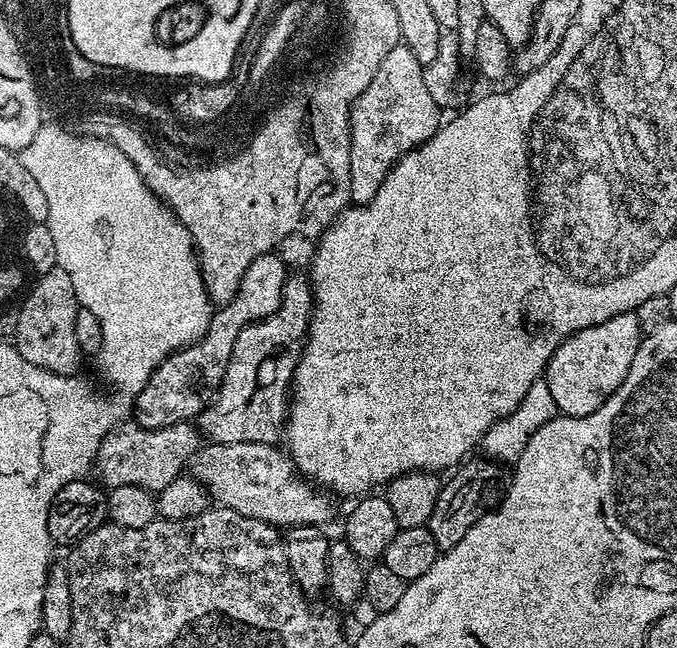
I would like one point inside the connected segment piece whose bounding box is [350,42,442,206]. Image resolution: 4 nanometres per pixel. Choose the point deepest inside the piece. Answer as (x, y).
(395, 113)

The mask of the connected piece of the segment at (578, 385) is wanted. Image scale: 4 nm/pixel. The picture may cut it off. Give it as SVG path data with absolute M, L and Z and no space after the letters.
M623 312L598 326L578 330L554 354L542 379L550 386L556 411L561 416L585 416L594 414L622 386L626 374L630 374L630 362L638 354L642 333L635 312Z

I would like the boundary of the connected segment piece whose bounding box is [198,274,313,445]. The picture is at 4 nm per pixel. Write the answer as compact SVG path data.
M289 275L282 286L282 302L272 314L246 326L242 334L238 334L220 389L198 417L198 431L205 441L275 445L281 439L288 415L292 375L300 361L304 341L308 339L308 323L312 317L312 286L300 276Z

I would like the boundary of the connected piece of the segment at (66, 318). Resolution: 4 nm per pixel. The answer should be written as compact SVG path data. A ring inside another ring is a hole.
M59 266L49 272L41 272L35 277L36 285L27 289L28 297L24 305L19 305L17 330L14 346L26 362L42 366L44 370L57 372L63 376L73 375L82 361L78 346L78 337L74 335L74 318L76 317L76 287L70 282L70 274Z

